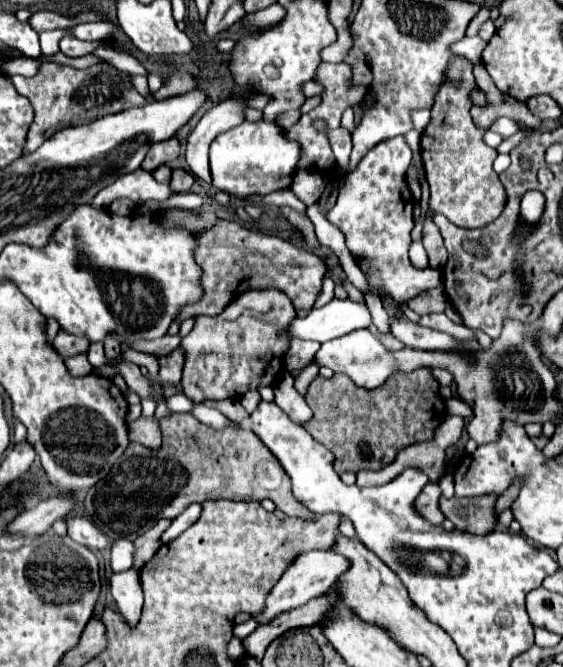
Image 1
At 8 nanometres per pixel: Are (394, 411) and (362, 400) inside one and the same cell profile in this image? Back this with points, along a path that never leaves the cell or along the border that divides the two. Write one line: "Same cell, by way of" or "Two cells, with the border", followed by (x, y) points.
Same cell, by way of (380, 401)

